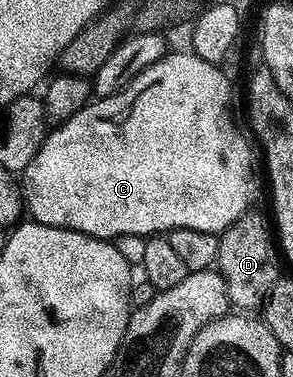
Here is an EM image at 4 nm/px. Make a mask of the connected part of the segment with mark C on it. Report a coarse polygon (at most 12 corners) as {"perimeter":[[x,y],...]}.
{"perimeter":[[167,51],[47,131],[33,223],[221,234],[251,207],[232,82]]}

